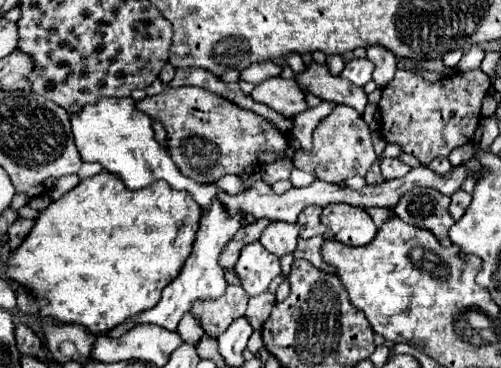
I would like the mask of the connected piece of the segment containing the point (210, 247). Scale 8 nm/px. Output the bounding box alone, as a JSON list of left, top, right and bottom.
[108,200,242,338]

